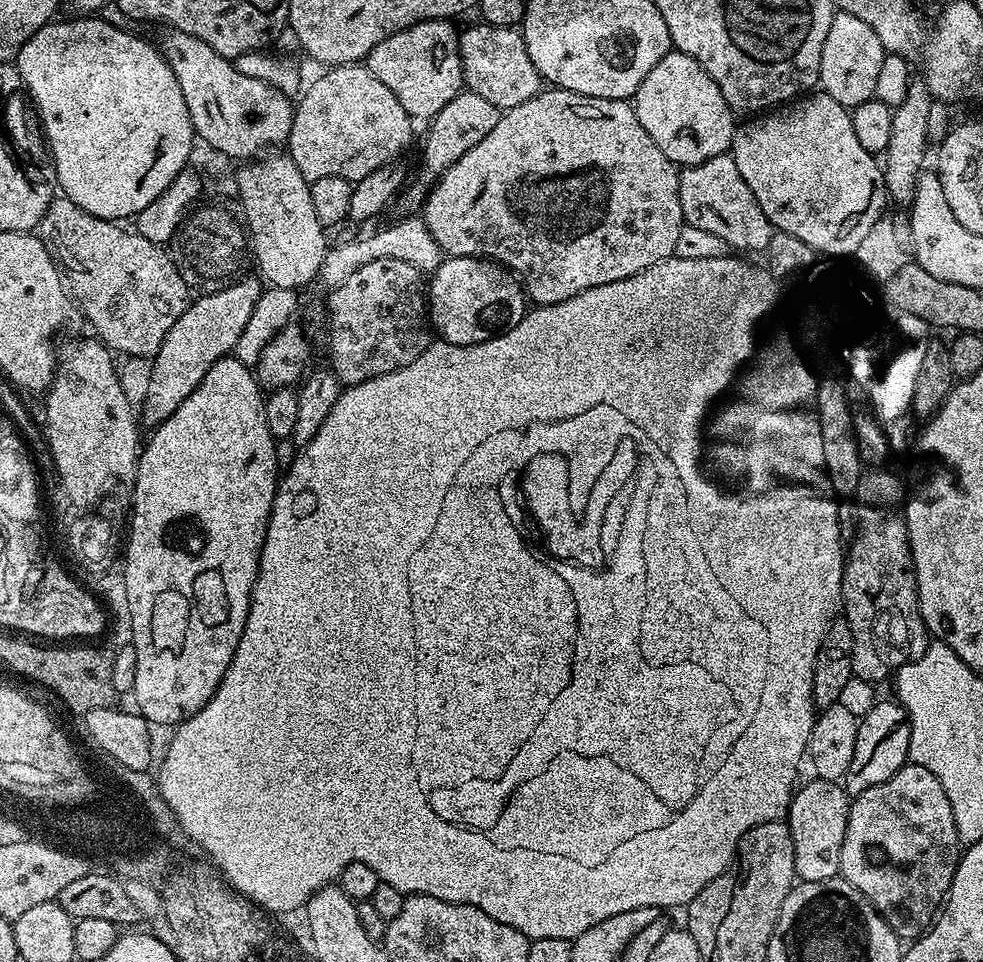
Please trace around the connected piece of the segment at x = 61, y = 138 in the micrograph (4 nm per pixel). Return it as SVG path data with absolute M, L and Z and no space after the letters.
M76 18L80 20L60 20L53 19L51 22L43 24L35 34L20 48L14 61L20 77L24 79L24 88L34 105L38 119L42 125L42 131L46 137L48 151L52 157L52 167L56 170L56 184L63 195L70 198L78 206L82 206L84 212L94 214L103 220L113 222L124 222L124 219L134 218L158 194L162 194L178 178L180 172L189 167L188 159L192 156L192 140L194 133L190 122L190 110L186 110L186 98L182 98L182 86L178 86L178 78L174 70L165 62L164 56L160 53L159 47L155 43L143 40L140 36L135 36L132 32L127 32L124 28L119 28L116 24L111 24L104 18Z

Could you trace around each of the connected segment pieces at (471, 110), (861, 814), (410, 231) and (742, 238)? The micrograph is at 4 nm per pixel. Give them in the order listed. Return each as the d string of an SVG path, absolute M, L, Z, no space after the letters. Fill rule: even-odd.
M462 90L457 96L450 98L450 102L446 102L446 106L442 106L442 110L438 110L438 114L432 117L427 125L428 133L424 136L424 172L432 177L418 177L413 182L412 189L403 193L405 202L423 205L433 187L433 178L438 178L447 168L454 166L454 162L458 162L458 158L462 158L466 150L474 150L474 146L478 146L478 142L482 142L482 138L486 138L486 134L490 134L494 126L498 126L500 115L502 109L494 106L494 102L486 102L486 98L481 98L479 94Z
M908 762L905 763L903 768L895 772L889 780L878 786L870 786L870 790L862 790L862 794L855 796L849 803L848 825L846 826L846 838L842 842L839 875L846 882L850 882L850 886L857 888L872 903L876 911L883 916L885 922L896 931L897 936L905 941L912 942L933 923L934 917L939 913L952 885L956 868L960 865L961 855L962 845L958 830L954 826L954 810L950 810L950 798L946 798L946 790L942 790L942 782L938 782L938 778L934 778L934 774L930 774L930 770L926 770L926 766L918 766Z
M416 215L409 220L400 220L389 228L380 228L373 236L364 236L361 240L348 240L337 248L336 245L329 247L322 258L319 283L324 283L325 289L334 289L342 282L346 282L346 278L350 278L350 274L358 270L358 266L378 258L394 258L402 262L410 262L410 266L421 270L434 270L441 262L442 253L438 242L434 242L430 230L424 225L423 219Z
M730 154L685 167L680 172L680 201L685 224L716 234L728 244L729 249L760 254L770 242L774 231L772 224L766 214L762 214L762 206L758 206L754 190L746 186Z

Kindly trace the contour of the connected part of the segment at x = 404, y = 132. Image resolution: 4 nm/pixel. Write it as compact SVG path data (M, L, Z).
M360 62L338 64L329 67L312 85L303 89L302 95L295 101L290 134L286 141L287 155L291 156L294 166L302 170L302 178L309 182L318 178L346 178L358 181L366 178L374 170L391 165L392 160L412 140L414 121L402 110L398 98L390 94L385 84L370 74L370 70Z

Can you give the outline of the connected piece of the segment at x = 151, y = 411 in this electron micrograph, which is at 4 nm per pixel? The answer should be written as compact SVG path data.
M241 275L235 282L209 291L212 292L209 296L193 299L182 318L166 330L166 338L162 338L158 354L150 360L152 369L144 384L144 401L138 404L138 420L145 429L151 430L166 422L166 418L170 418L170 414L174 414L190 394L194 394L210 366L236 347L262 291L261 281L253 276Z

